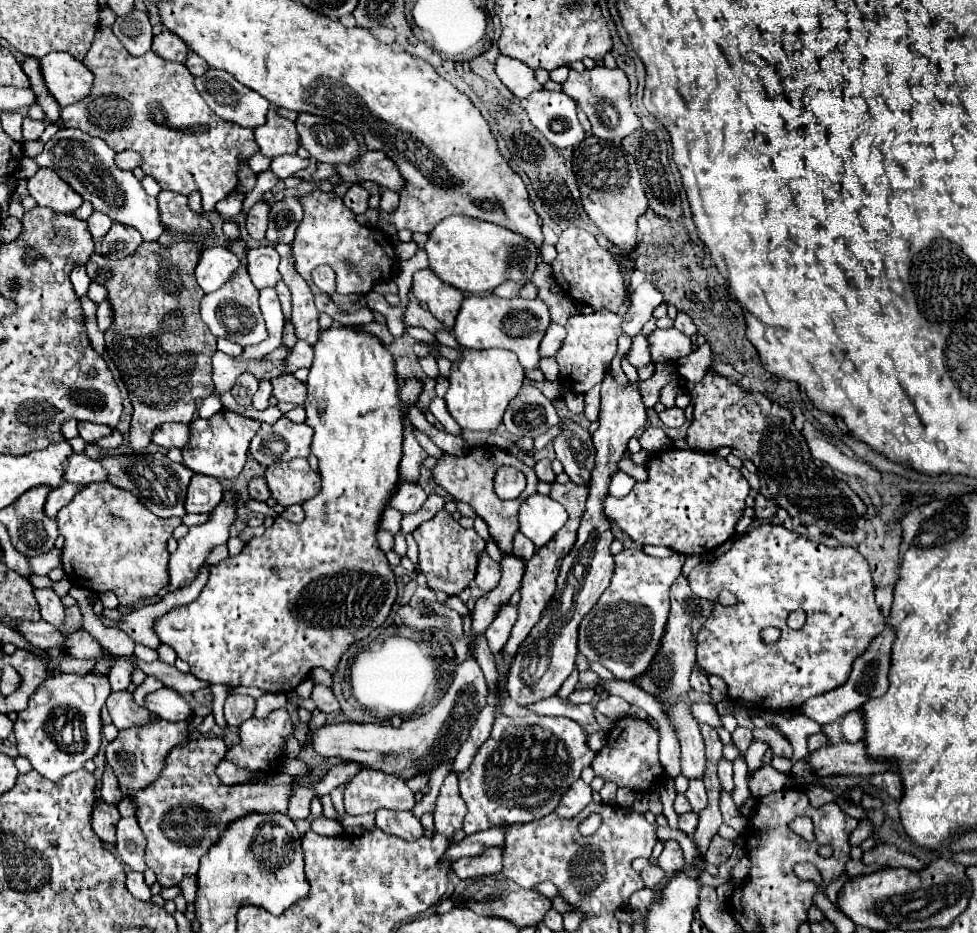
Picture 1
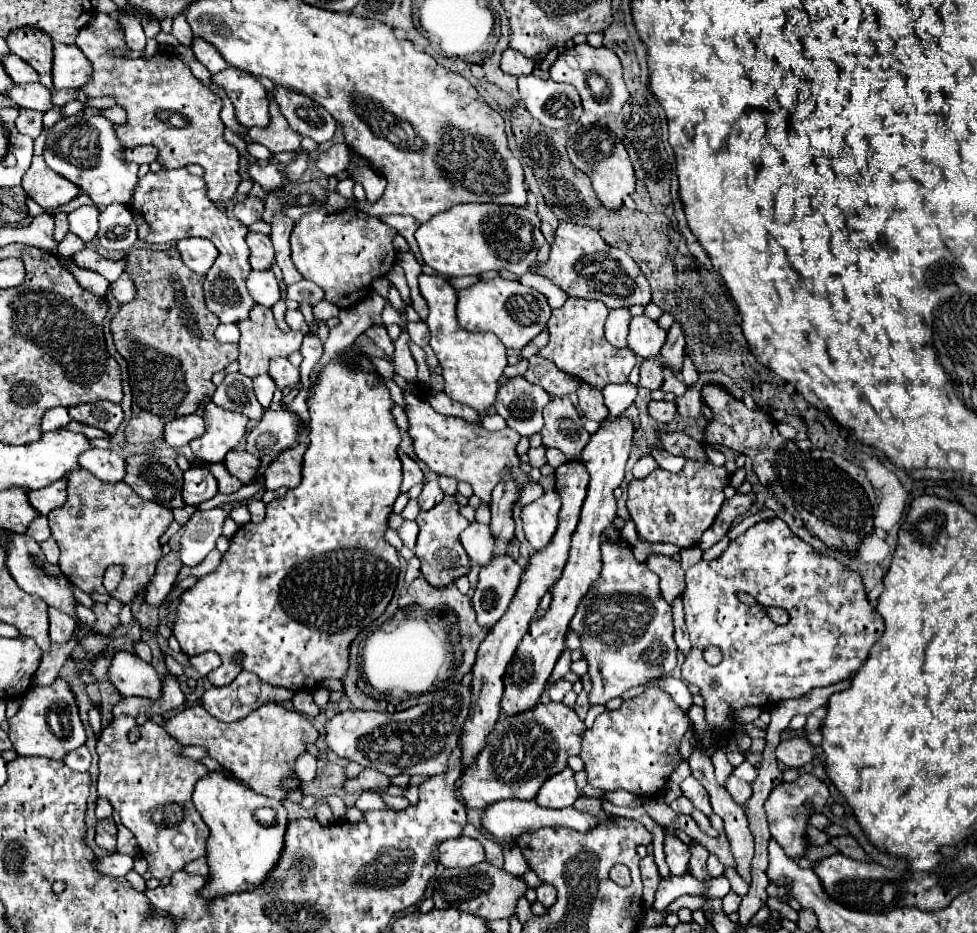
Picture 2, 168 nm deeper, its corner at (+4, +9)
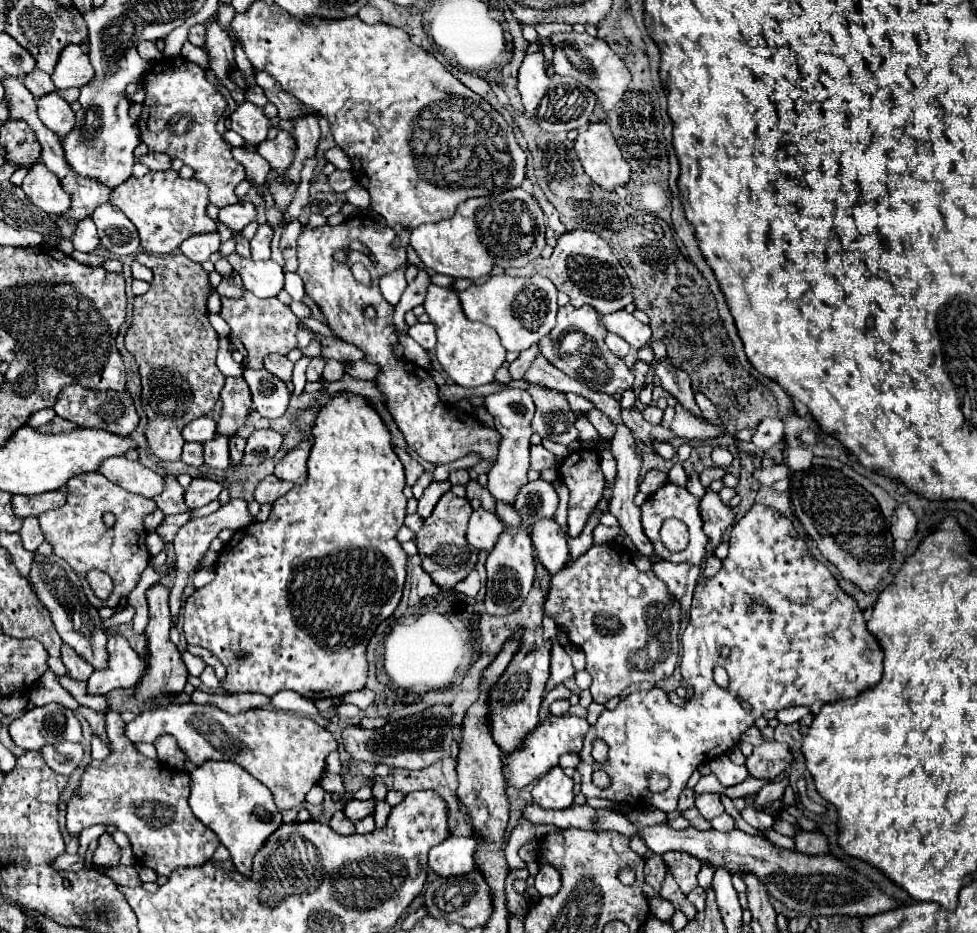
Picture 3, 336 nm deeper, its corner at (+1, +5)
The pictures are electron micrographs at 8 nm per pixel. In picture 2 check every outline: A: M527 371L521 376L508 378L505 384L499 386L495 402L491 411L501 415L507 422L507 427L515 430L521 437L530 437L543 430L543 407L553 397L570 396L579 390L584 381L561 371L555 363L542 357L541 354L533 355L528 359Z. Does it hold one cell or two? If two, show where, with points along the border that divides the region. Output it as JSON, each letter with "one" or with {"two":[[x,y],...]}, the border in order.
{"A":{"two":[[520,377],[538,384],[552,397]]}}

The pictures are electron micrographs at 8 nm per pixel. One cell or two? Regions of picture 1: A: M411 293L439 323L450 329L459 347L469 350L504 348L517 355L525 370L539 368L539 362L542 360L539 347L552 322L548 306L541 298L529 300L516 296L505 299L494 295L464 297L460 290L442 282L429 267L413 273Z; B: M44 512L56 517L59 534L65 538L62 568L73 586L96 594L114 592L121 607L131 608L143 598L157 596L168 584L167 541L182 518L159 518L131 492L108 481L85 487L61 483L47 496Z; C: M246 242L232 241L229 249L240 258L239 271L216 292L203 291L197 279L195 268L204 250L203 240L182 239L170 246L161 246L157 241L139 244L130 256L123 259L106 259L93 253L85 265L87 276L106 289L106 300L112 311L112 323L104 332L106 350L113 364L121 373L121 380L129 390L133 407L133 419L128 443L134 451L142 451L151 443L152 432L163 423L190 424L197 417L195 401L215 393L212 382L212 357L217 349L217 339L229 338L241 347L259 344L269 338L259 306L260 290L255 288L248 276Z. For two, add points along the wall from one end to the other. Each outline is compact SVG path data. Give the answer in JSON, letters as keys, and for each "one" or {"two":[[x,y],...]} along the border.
{"A":{"two":[[464,297],[457,310],[451,329]]},"B":{"two":[[82,487],[69,502],[56,516]]},"C":{"two":[[205,292],[200,299],[199,315],[208,330],[218,338]]}}

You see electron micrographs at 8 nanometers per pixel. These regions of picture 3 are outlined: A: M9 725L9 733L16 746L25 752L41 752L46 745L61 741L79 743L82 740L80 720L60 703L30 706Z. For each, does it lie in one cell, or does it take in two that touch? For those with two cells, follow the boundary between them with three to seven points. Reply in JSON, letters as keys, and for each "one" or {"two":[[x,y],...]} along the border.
{"A":"one"}

